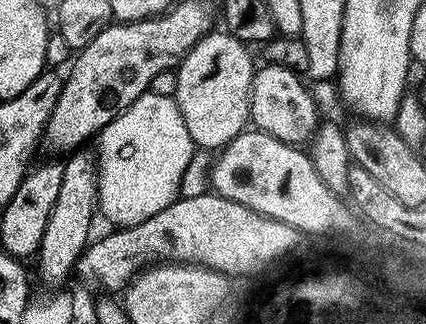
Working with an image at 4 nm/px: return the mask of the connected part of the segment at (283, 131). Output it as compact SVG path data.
M283 64L261 65L253 72L253 83L249 86L249 118L252 126L266 131L279 141L301 145L317 128L319 116L307 88L301 84L302 76Z

